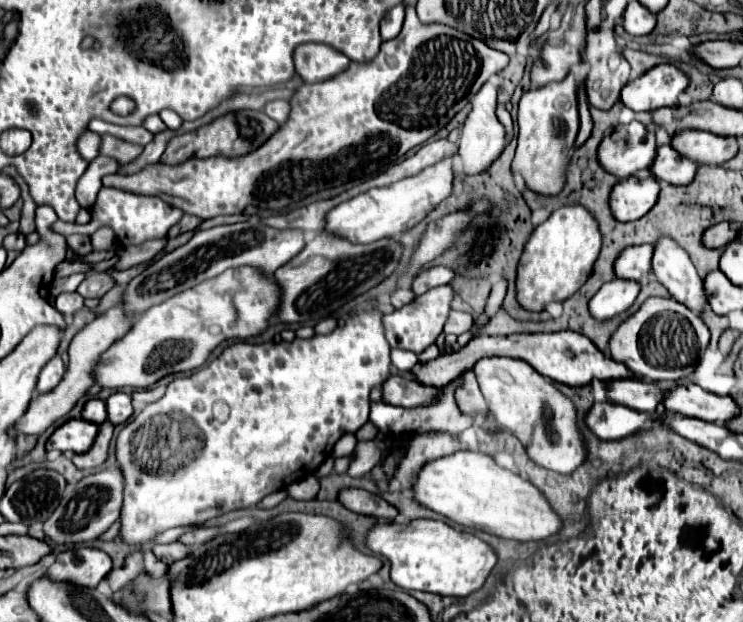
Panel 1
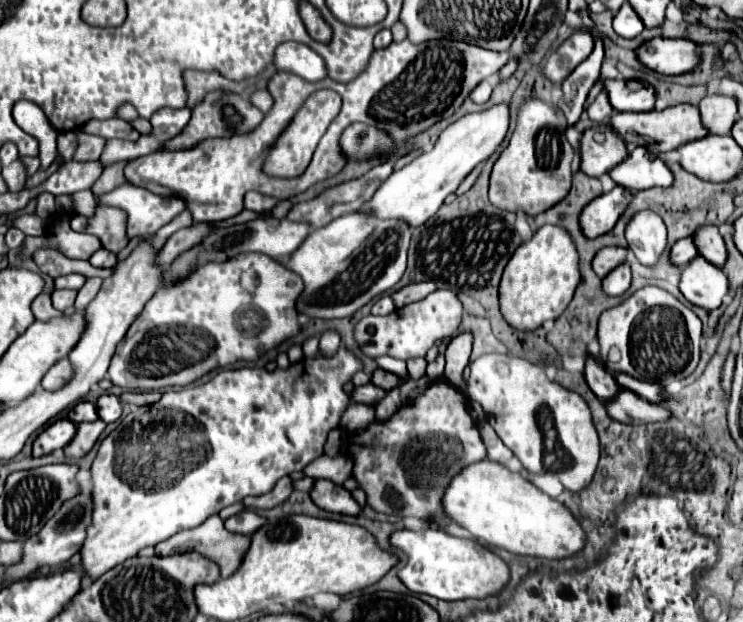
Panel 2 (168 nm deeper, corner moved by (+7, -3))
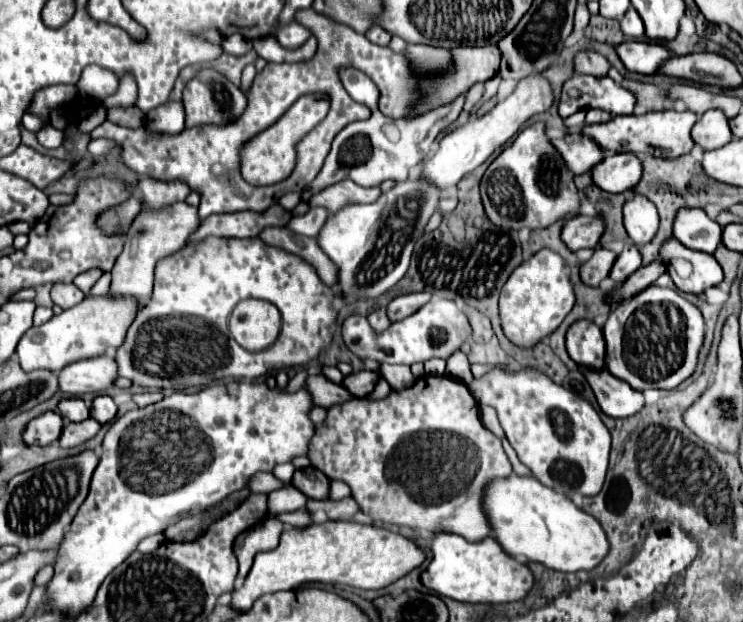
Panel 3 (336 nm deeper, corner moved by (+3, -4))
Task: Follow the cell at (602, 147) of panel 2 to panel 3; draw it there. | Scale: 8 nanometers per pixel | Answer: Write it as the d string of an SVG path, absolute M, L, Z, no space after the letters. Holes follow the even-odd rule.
M570 133L562 139L554 139L552 145L556 145L556 151L564 157L564 163L576 175L588 173L592 165L602 161L602 149L582 133Z

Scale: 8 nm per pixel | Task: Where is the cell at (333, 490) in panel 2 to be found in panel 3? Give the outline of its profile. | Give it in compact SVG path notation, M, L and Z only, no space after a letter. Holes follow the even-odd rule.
M306 467L306 469L296 469L294 477L292 477L292 485L296 489L300 489L306 497L312 499L328 499L328 477L324 473L320 473L314 467Z

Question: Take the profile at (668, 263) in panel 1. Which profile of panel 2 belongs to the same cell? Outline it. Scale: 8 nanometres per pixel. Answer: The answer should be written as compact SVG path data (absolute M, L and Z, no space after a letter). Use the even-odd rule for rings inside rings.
M638 212L626 228L628 248L640 264L656 266L666 250L666 226L654 212Z

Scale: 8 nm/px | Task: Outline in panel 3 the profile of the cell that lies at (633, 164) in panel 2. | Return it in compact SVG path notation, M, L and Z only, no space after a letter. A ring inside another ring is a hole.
M614 153L606 155L600 165L594 165L590 175L596 187L608 193L624 193L640 181L642 163L632 153Z

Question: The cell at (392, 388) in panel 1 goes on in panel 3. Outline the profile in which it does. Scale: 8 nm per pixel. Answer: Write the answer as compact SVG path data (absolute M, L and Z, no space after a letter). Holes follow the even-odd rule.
M324 375L308 377L304 387L308 387L308 393L312 397L314 407L328 409L328 407L332 407L336 403L344 403L344 401L352 399L352 395L342 385L336 385L332 381L328 381Z

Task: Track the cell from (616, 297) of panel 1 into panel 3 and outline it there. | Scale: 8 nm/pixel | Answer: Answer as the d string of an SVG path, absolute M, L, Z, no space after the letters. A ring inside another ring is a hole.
M626 243L624 249L622 249L622 253L614 261L610 277L612 277L612 281L622 283L624 279L628 279L640 267L642 267L642 255L640 255L638 247L632 245L632 243Z

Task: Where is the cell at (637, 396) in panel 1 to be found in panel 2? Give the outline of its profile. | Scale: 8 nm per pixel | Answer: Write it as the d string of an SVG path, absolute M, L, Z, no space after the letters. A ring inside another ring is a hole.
M588 356L586 360L586 382L590 390L604 402L616 398L620 392L620 386L616 384L614 376L608 370L604 370L604 364L600 360L592 356Z

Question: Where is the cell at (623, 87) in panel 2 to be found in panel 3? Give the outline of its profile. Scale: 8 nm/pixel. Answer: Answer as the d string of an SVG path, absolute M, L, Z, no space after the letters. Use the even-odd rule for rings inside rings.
M576 73L572 79L566 81L566 85L562 89L562 99L560 99L558 111L560 111L560 117L570 117L576 111L598 107L598 109L608 109L608 113L612 113L612 115L630 115L634 109L634 103L636 103L634 95L630 91L626 91L624 87L616 85L610 77L598 79L592 75L578 75Z

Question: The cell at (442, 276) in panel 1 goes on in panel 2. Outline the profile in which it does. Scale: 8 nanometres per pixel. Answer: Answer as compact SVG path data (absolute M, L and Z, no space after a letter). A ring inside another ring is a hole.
M416 282L416 284L408 284L408 286L400 288L398 292L394 292L392 294L392 300L394 300L396 308L402 308L406 304L412 304L412 302L422 300L424 296L428 296L434 290L436 290L436 284L434 282Z

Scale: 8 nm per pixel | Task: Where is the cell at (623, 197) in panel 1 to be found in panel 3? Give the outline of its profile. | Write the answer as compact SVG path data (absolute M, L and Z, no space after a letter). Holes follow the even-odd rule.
M576 215L572 219L564 221L564 231L560 231L560 237L568 249L594 249L598 245L598 239L604 231L604 221L600 215L596 217L584 217Z

